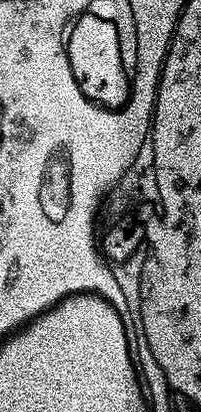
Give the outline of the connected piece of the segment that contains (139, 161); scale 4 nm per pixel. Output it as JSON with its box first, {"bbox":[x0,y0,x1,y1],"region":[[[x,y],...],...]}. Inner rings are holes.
{"bbox":[22,24,177,364],"region":[[[170,24],[170,36],[166,36],[166,48],[162,48],[162,60],[158,60],[158,76],[154,76],[154,96],[150,96],[150,113],[146,116],[146,132],[142,132],[142,144],[138,144],[138,152],[134,152],[130,165],[117,176],[115,184],[102,196],[102,200],[106,200],[106,204],[110,204],[110,208],[96,209],[92,222],[94,248],[98,248],[98,256],[102,256],[102,260],[106,260],[106,268],[114,275],[114,280],[134,280],[134,288],[130,288],[130,284],[126,284],[126,292],[134,292],[134,308],[138,308],[138,312],[134,312],[134,316],[130,316],[130,320],[134,320],[134,324],[138,324],[138,332],[142,332],[142,340],[130,340],[130,324],[126,324],[126,316],[122,316],[122,312],[118,312],[118,304],[114,304],[114,300],[110,300],[110,296],[106,296],[106,292],[101,292],[98,288],[78,288],[76,286],[69,294],[62,292],[62,296],[58,296],[58,300],[50,300],[50,304],[46,304],[46,308],[38,308],[38,312],[34,312],[34,316],[26,316],[26,320],[22,324],[22,327],[31,327],[38,322],[44,322],[51,318],[52,314],[63,304],[76,298],[93,298],[103,301],[111,307],[116,326],[124,332],[122,340],[125,340],[126,358],[130,360],[130,364],[134,360],[142,358],[142,350],[156,348],[148,332],[148,316],[146,313],[140,314],[140,312],[146,312],[146,307],[143,305],[143,287],[148,276],[148,265],[152,259],[152,246],[149,244],[152,222],[158,220],[162,213],[160,189],[158,189],[158,152],[152,150],[152,137],[156,135],[158,129],[160,81],[166,76],[168,57],[174,53],[177,25]],[[106,240],[114,240],[114,244],[106,244]],[[130,264],[134,264],[134,268],[130,268]]]}

